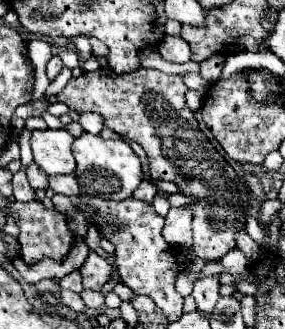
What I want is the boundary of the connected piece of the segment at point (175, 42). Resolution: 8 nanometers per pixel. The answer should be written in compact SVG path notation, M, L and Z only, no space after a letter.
M165 36L159 46L157 46L161 58L169 60L169 62L175 62L175 64L185 64L191 60L191 48L189 44L179 38L179 36Z

